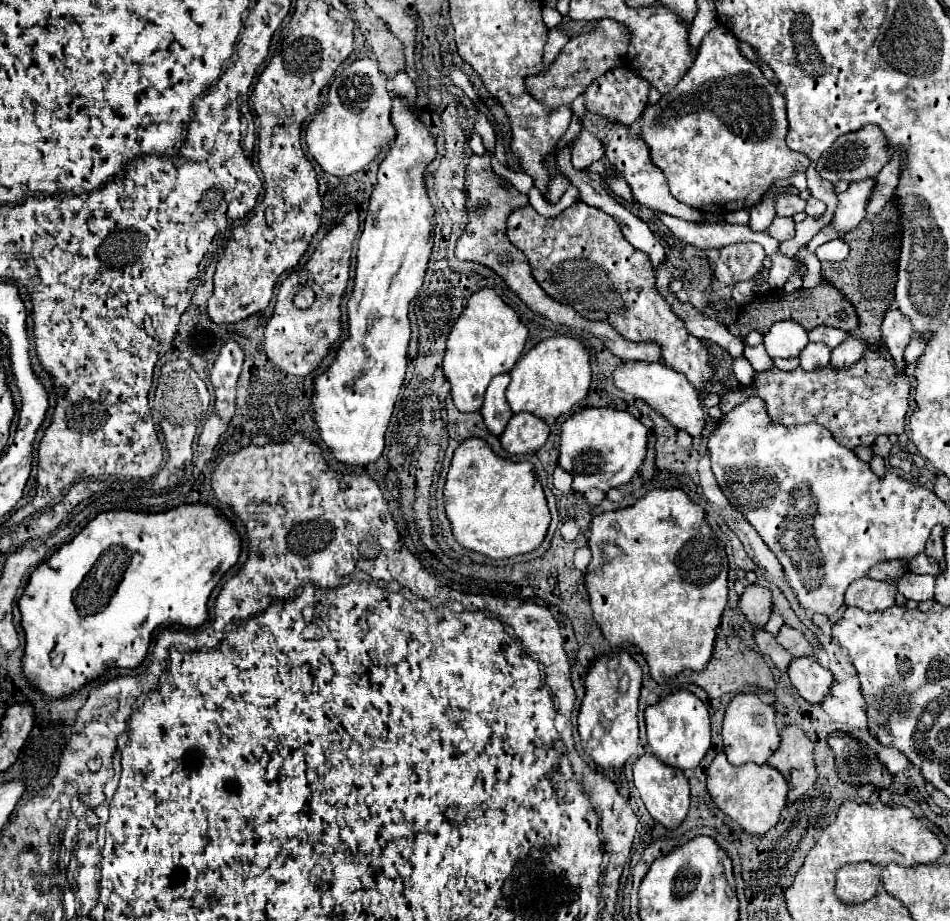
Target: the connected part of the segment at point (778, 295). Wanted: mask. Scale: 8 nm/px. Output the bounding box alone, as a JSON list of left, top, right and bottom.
[736,281,858,337]

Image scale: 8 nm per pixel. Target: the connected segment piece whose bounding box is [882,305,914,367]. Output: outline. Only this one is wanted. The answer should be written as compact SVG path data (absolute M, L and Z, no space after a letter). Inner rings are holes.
M892 305L886 311L886 317L882 321L882 339L898 367L904 367L902 355L904 355L906 345L912 339L912 333L914 333L912 323L908 323L908 319L904 319L904 315L900 315L900 309L896 305Z

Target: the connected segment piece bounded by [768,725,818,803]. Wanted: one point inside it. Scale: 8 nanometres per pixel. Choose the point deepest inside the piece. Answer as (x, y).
(794, 759)

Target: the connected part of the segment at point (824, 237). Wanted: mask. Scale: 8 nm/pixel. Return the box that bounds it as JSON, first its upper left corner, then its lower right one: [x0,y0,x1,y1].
[808,225,838,251]

